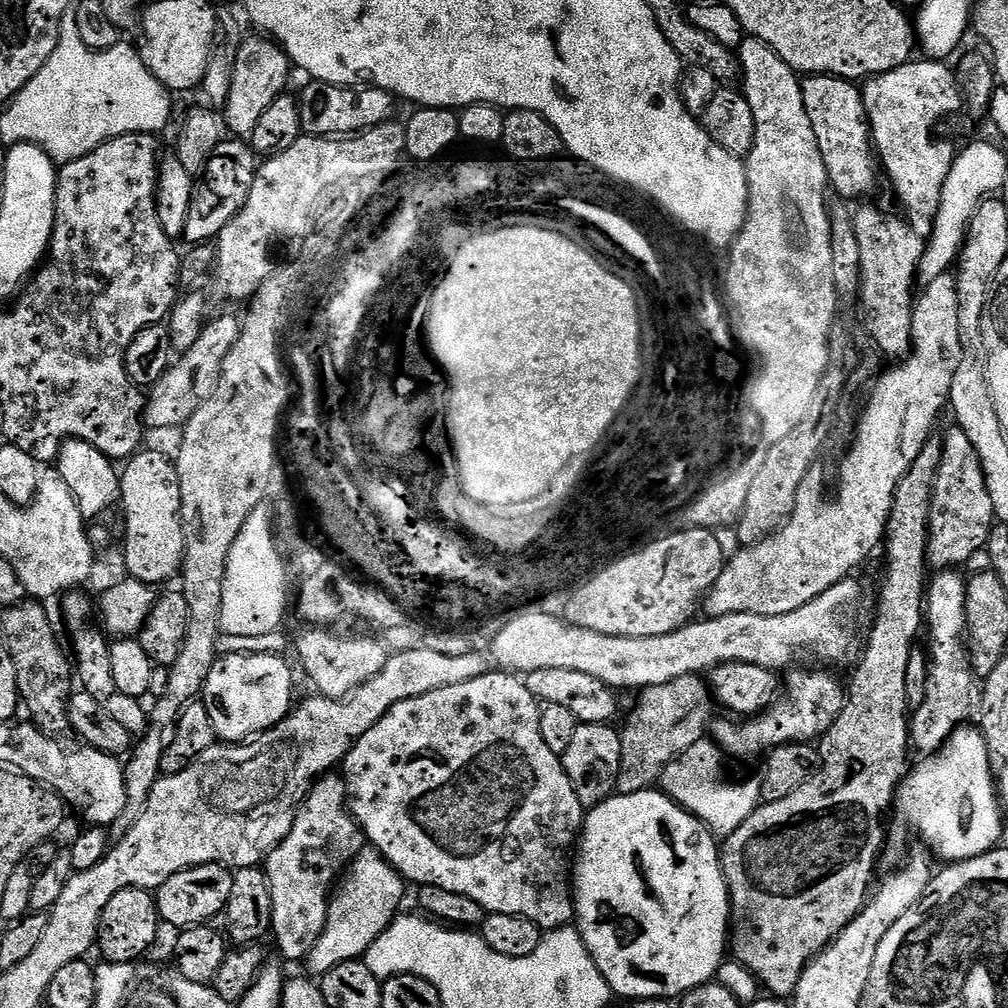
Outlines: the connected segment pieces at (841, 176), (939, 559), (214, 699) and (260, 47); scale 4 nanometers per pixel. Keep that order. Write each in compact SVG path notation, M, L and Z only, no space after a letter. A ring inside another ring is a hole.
M828 75L805 77L801 88L806 112L826 166L829 187L835 195L839 195L839 199L848 202L868 195L876 186L880 166L872 142L863 91L853 81Z
M949 428L949 432L942 436L942 462L938 478L934 482L932 513L928 519L926 560L936 570L952 570L957 566L967 565L972 555L987 548L988 539L997 523L996 511L990 502L990 493L986 490L986 478L982 474L978 450L974 450L970 438L966 438L961 428Z
M260 652L257 656L224 656L214 662L210 678L203 690L202 702L208 707L210 722L214 722L217 737L226 744L247 742L261 732L275 728L278 722L287 718L294 707L292 700L292 668L280 656L267 656Z
M252 35L256 36L250 37L249 40L248 37L241 39L238 58L234 66L234 82L230 88L227 103L222 106L222 115L228 124L229 133L236 138L251 137L254 126L258 126L258 118L262 118L262 114L266 114L270 102L274 102L274 98L285 95L287 88L284 87L288 84L288 75L294 72L294 65L281 45L271 38L265 38L263 35Z

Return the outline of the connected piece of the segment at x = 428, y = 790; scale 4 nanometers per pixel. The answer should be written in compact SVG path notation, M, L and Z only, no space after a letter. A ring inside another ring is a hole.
M489 670L478 678L470 678L470 682L458 682L458 686L442 686L442 690L430 690L430 694L418 694L418 698L406 698L406 702L398 702L398 706L391 708L377 724L370 726L370 730L366 730L366 734L362 734L362 738L358 738L358 742L349 750L348 755L342 761L342 775L345 784L348 785L350 811L363 830L367 843L382 853L395 866L396 871L404 877L405 881L412 883L413 880L416 886L433 884L434 886L442 886L442 890L454 890L454 894L466 894L466 898L474 898L474 902L478 902L478 906L482 906L485 913L497 912L498 914L514 914L522 918L530 918L530 922L534 922L542 930L551 930L571 925L576 915L576 905L570 891L570 857L577 847L578 837L584 827L586 810L582 806L582 802L578 802L578 794L574 794L574 786L566 774L563 759L556 756L554 750L550 750L550 746L546 746L546 742L542 738L540 710L541 705L536 697L530 694L530 690L519 675L503 670Z

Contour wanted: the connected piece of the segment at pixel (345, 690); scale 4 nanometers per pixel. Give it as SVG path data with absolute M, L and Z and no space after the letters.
M308 626L296 640L296 652L306 675L312 679L315 691L327 700L347 700L368 680L372 680L386 666L390 655L380 640L372 636L339 636L324 626Z

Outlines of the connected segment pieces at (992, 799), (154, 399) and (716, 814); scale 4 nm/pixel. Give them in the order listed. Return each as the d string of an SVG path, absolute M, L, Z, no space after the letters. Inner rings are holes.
M961 726L953 732L952 737L944 743L944 747L935 754L928 754L923 757L924 760L920 765L913 767L911 771L901 780L899 789L894 801L894 816L901 820L908 828L916 828L916 832L925 840L926 843L932 844L932 848L938 855L944 859L944 862L955 862L958 860L969 860L975 856L981 856L987 852L991 852L993 848L1001 843L1000 835L1004 832L1004 820L1002 809L1000 807L1000 798L996 795L996 782L992 779L992 767L990 766L990 758L988 757L988 747L984 741L984 734L976 726Z
M222 316L211 319L202 331L196 343L168 369L150 390L145 403L145 425L149 428L164 430L166 428L181 427L186 424L194 413L204 407L213 396L220 380L221 370L224 368L225 358L239 338L241 321L237 316Z
M705 738L694 742L690 750L671 760L664 768L658 784L665 796L675 800L680 807L685 808L692 816L697 816L707 826L708 831L720 838L727 838L750 818L760 807L760 782L753 778L745 784L735 784L724 777L725 753L719 744Z

